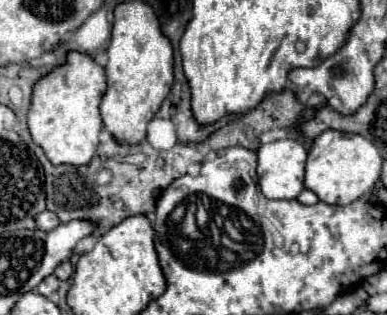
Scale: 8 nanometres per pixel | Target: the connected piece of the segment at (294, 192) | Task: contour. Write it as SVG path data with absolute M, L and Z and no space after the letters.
M281 139L261 145L259 157L259 187L269 199L295 199L303 191L307 149L295 139Z

